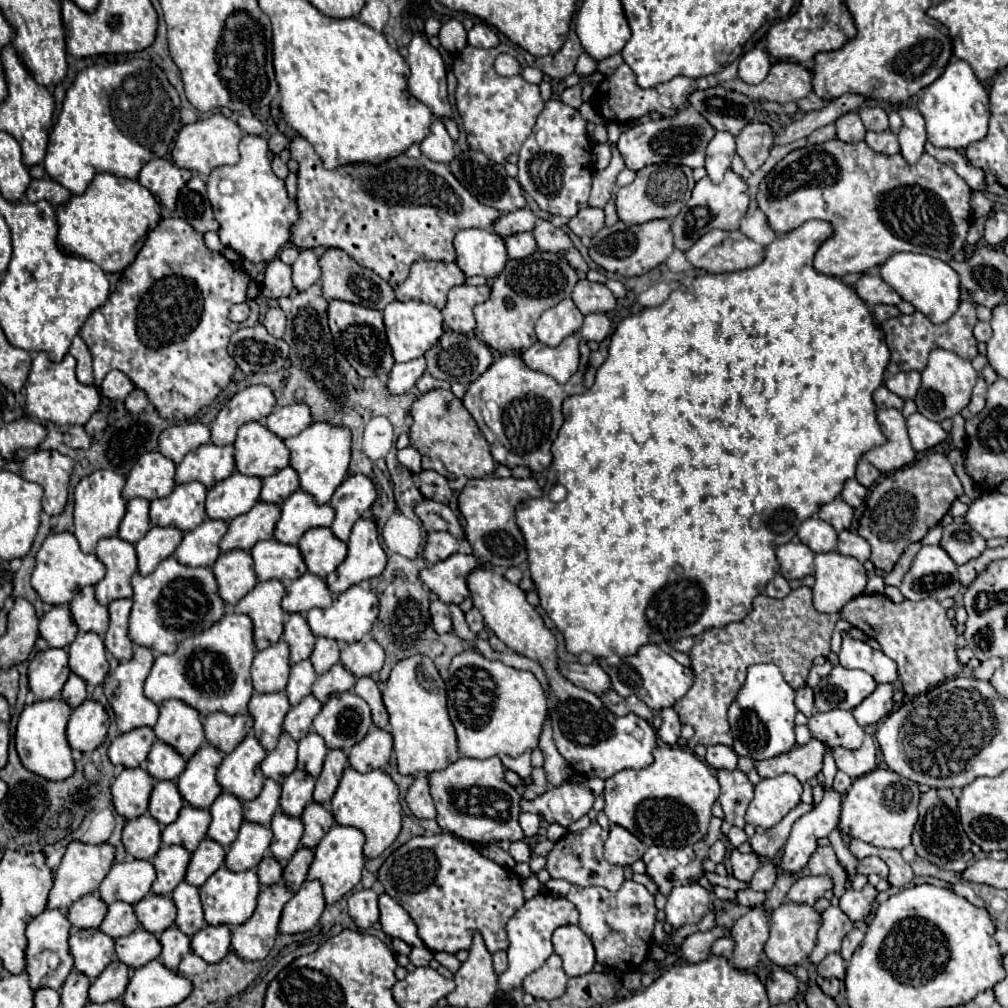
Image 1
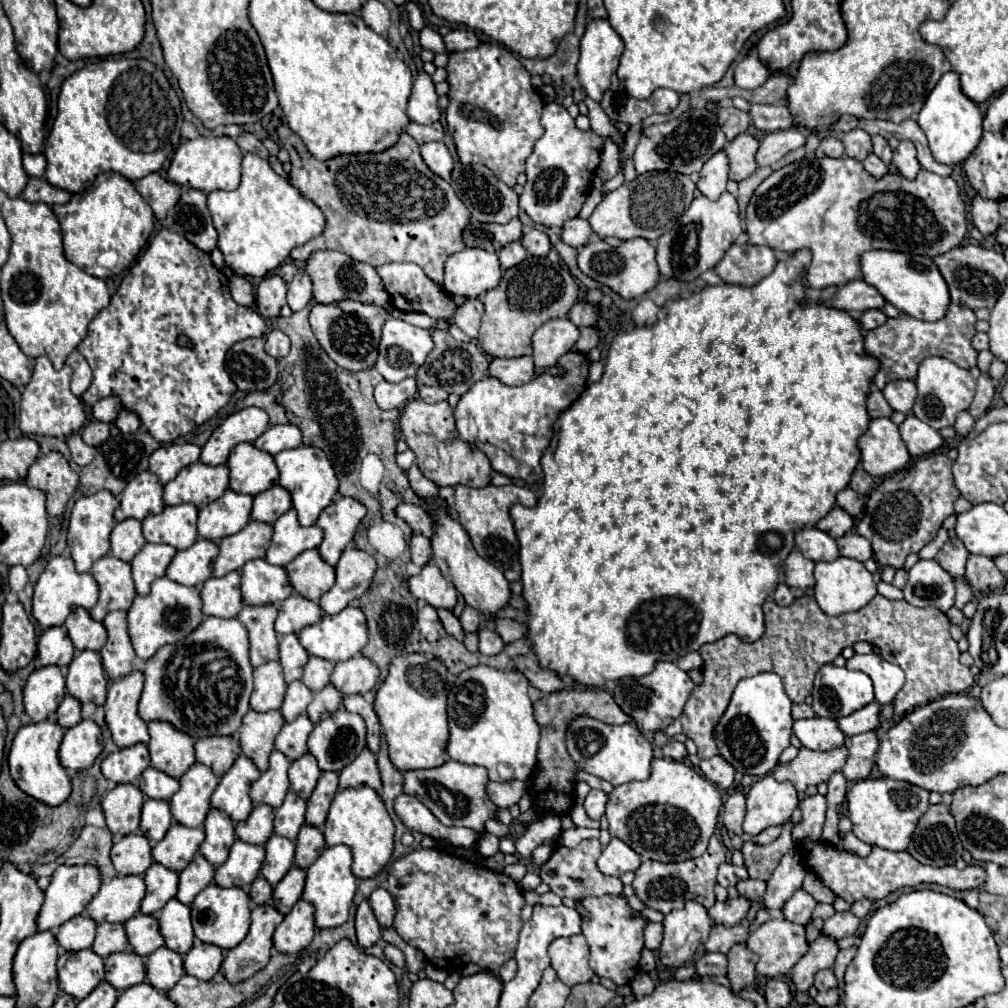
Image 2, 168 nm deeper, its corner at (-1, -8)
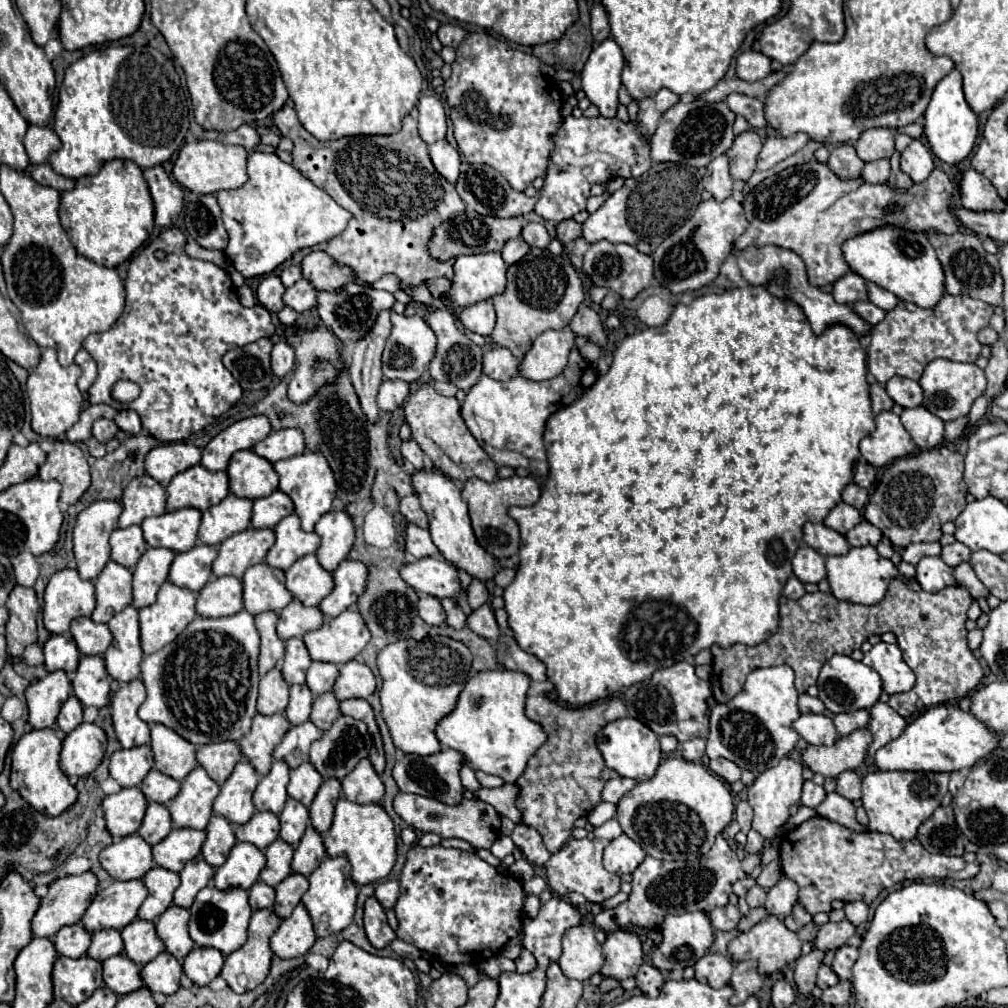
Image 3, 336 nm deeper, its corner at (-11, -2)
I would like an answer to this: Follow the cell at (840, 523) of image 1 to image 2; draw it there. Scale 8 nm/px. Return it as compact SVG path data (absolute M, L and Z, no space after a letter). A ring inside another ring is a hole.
M835 506L825 518L821 518L817 522L817 528L823 530L823 532L827 532L833 538L841 538L843 534L847 534L847 532L853 530L853 518L843 508Z

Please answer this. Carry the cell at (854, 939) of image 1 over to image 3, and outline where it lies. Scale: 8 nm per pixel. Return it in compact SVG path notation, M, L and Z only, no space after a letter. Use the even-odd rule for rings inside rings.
M841 946L835 952L831 968L839 976L839 980L851 980L851 968L853 968L857 958L859 958L859 950L851 948L851 946Z

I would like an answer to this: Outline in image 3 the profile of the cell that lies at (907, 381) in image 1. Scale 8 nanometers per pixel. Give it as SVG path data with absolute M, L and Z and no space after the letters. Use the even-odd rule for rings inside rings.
M893 376L893 378L885 384L885 390L887 390L887 394L891 396L891 400L893 400L895 404L899 404L901 408L921 406L923 390L921 390L919 382L911 380L911 378Z

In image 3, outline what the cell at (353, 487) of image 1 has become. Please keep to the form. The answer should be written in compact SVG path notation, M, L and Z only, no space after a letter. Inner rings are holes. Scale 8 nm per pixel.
M327 512L319 518L315 526L315 534L321 538L321 544L317 548L317 560L327 570L333 572L349 554L353 540L355 540L355 528L353 520L347 512Z

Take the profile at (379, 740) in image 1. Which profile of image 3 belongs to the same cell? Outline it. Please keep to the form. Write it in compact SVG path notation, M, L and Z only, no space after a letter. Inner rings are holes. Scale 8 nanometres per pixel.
M365 758L355 766L351 774L341 780L341 792L343 798L357 804L379 804L383 800L385 786L373 770L371 762Z

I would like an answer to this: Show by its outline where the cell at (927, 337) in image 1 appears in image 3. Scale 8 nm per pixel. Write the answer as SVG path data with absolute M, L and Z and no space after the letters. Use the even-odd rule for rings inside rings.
M943 294L937 306L921 308L911 302L899 302L897 308L889 310L885 320L873 328L869 346L869 376L879 384L885 384L893 376L905 376L919 380L925 366L935 358L953 362L975 362L981 352L977 332L989 324L993 306L975 300L971 296Z

